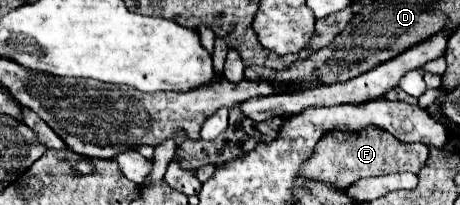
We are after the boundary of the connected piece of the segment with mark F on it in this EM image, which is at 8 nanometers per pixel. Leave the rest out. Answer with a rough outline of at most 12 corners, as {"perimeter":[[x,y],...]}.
{"perimeter":[[384,129],[324,133],[298,177],[346,189],[418,173],[426,145]]}

